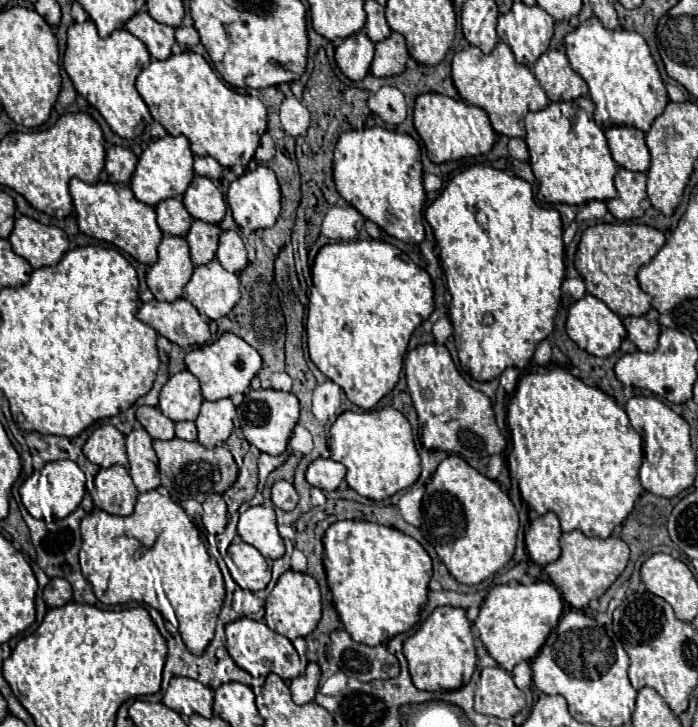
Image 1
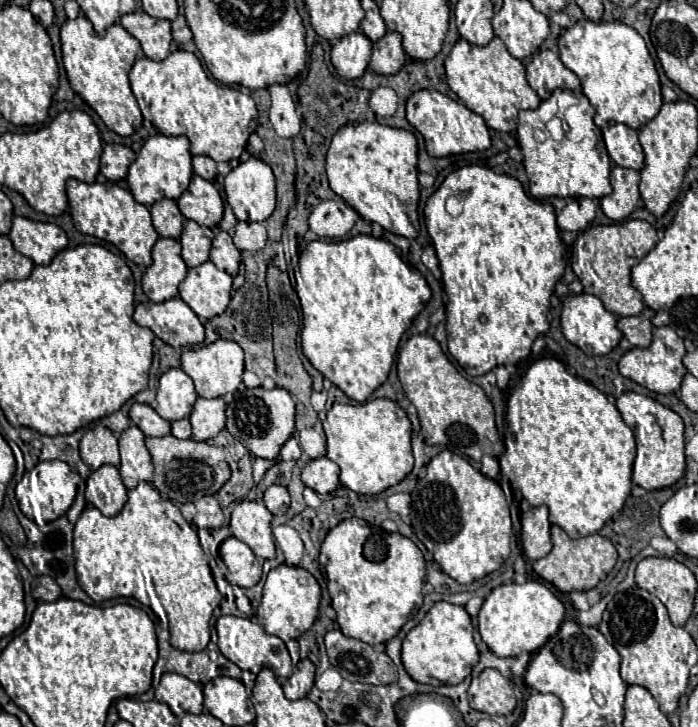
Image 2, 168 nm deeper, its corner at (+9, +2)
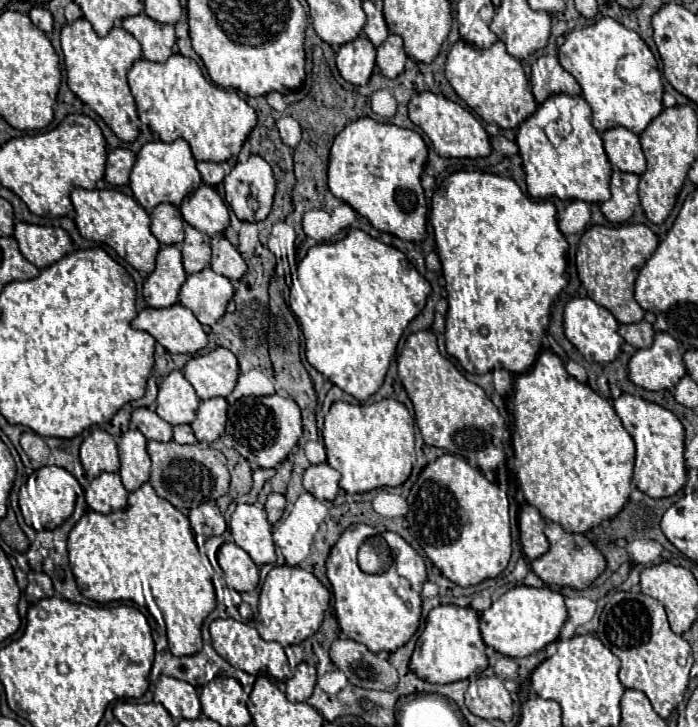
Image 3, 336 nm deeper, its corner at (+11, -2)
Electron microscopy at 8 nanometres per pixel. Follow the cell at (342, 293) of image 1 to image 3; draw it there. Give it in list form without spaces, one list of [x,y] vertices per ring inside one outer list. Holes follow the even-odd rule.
[[[357,228],[349,230],[345,238],[337,242],[315,244],[298,265],[294,249],[287,259],[292,277],[289,306],[305,336],[305,354],[309,364],[353,398],[361,402],[367,400],[383,384],[403,330],[425,308],[431,284],[417,272],[403,252]]]

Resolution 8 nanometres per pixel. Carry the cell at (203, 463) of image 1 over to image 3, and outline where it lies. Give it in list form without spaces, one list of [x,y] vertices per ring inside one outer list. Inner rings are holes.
[[[151,440],[147,444],[147,452],[153,462],[149,484],[155,488],[155,492],[161,498],[169,500],[175,508],[183,512],[197,508],[203,502],[213,502],[229,490],[229,470],[225,466],[227,460],[223,452],[215,448],[201,448],[197,444],[183,446],[173,440],[171,442]]]

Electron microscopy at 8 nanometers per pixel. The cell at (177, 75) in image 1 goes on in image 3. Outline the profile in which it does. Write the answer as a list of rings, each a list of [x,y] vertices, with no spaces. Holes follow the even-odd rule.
[[[173,54],[163,64],[139,58],[127,76],[140,121],[163,142],[173,142],[177,138],[187,140],[195,160],[221,164],[237,156],[257,122],[255,110],[239,98],[237,92],[223,90],[209,82],[201,74],[199,64],[181,54]]]

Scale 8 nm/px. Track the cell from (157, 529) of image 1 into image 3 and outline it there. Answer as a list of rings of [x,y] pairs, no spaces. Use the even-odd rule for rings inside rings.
[[[143,484],[139,490],[131,492],[129,504],[123,510],[111,514],[99,514],[93,510],[85,512],[69,534],[67,550],[77,588],[85,598],[95,602],[131,600],[151,614],[148,622],[152,636],[154,630],[166,634],[167,624],[169,648],[175,656],[191,656],[201,650],[201,624],[207,614],[213,612],[217,606],[215,588],[209,572],[213,568],[206,554],[198,549],[189,518],[167,500],[159,498],[151,484]]]

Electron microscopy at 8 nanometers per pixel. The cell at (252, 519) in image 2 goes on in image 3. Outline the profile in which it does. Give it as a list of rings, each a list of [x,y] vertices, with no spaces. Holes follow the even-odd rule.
[[[237,504],[229,528],[235,544],[241,546],[257,566],[275,562],[271,524],[261,504]]]

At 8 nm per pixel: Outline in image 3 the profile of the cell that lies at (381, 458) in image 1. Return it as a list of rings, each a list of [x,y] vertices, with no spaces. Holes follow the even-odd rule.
[[[385,398],[373,404],[335,402],[325,416],[323,442],[327,464],[341,474],[339,486],[349,492],[369,492],[383,486],[401,486],[416,461],[415,428],[405,404]]]

